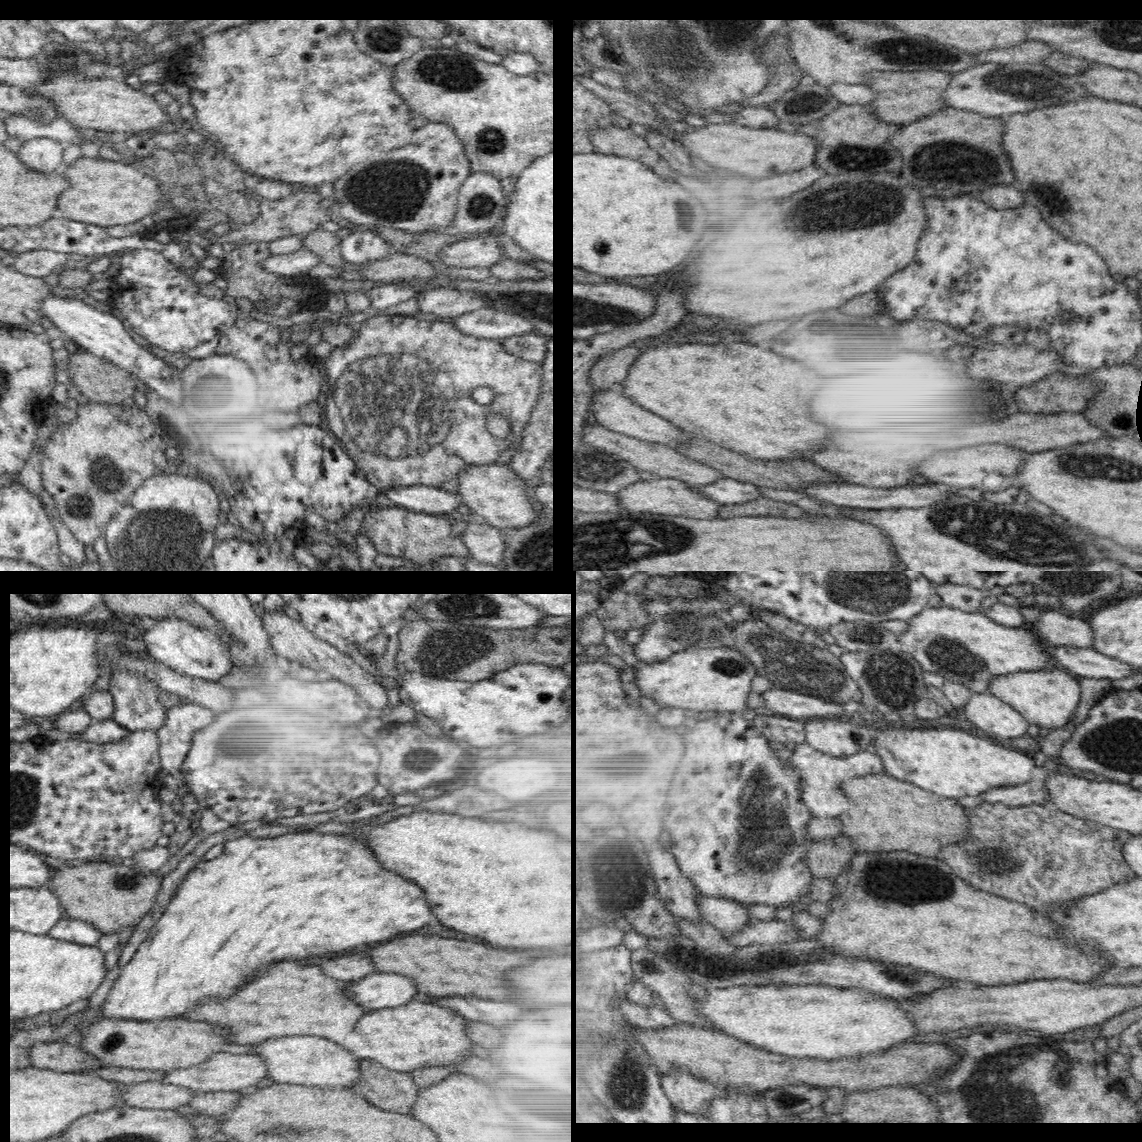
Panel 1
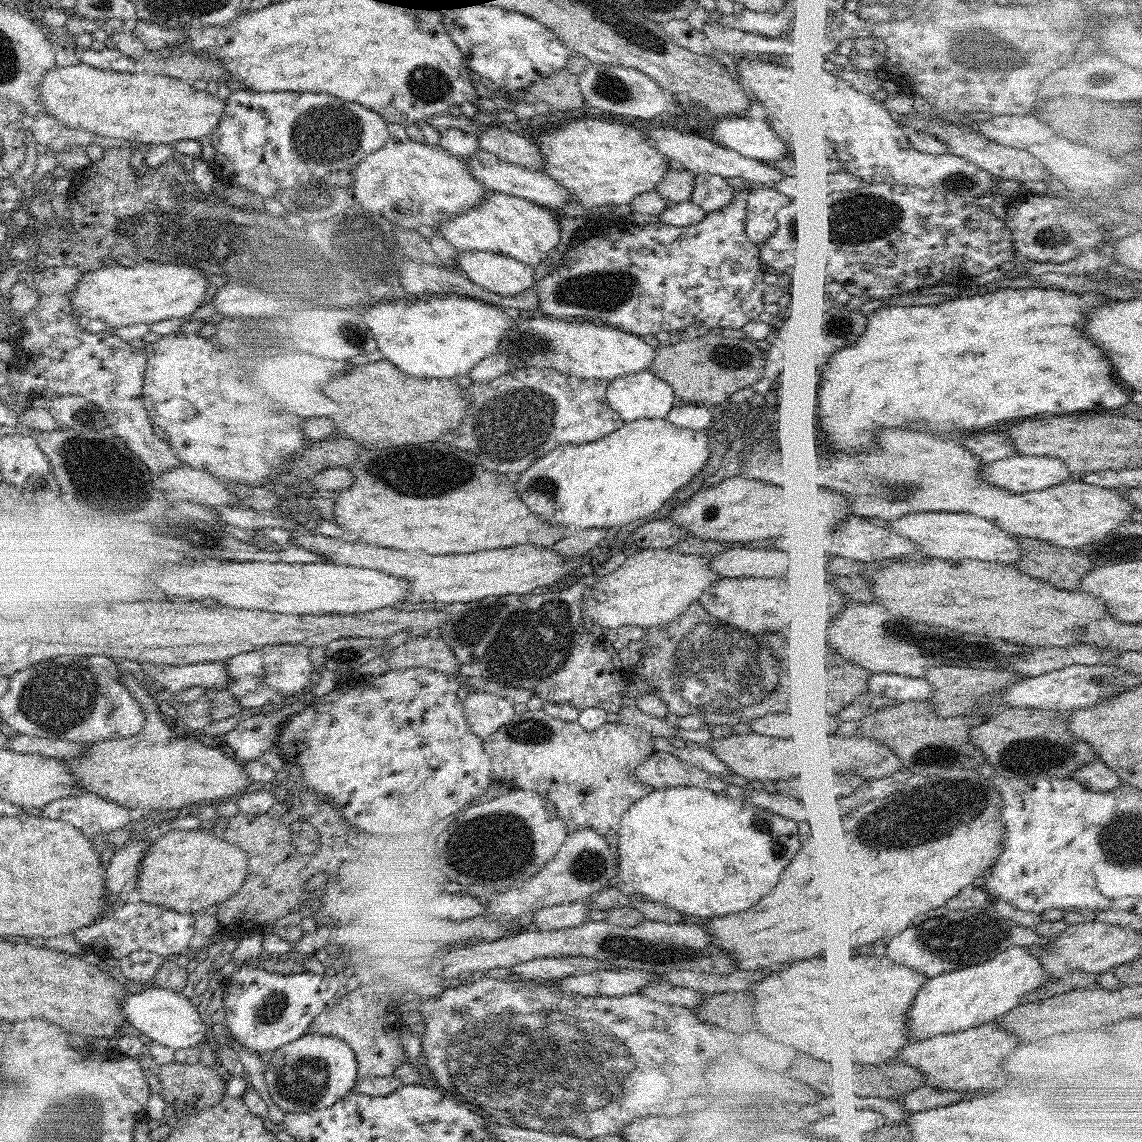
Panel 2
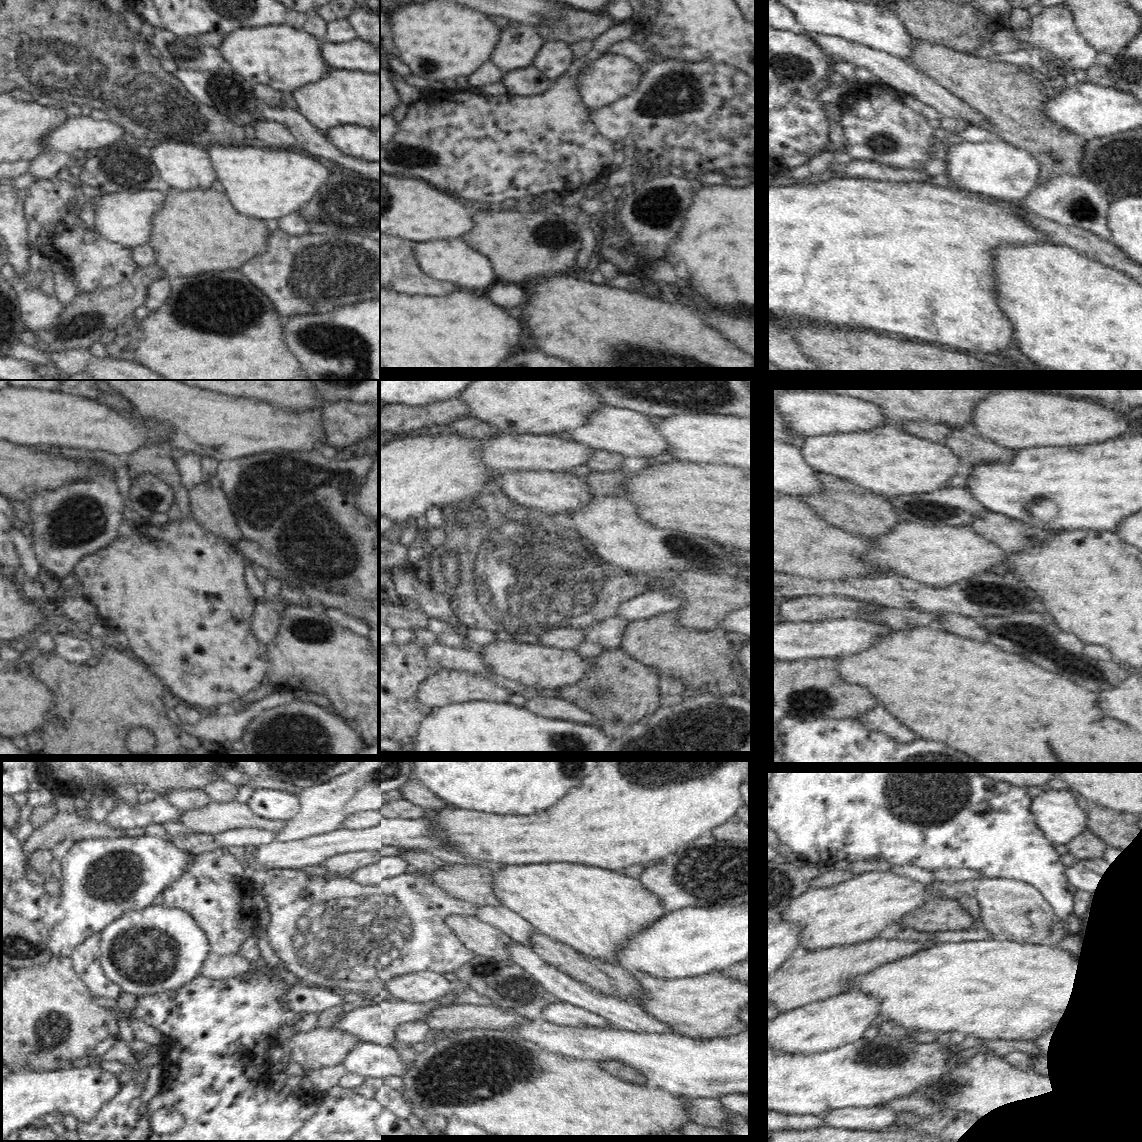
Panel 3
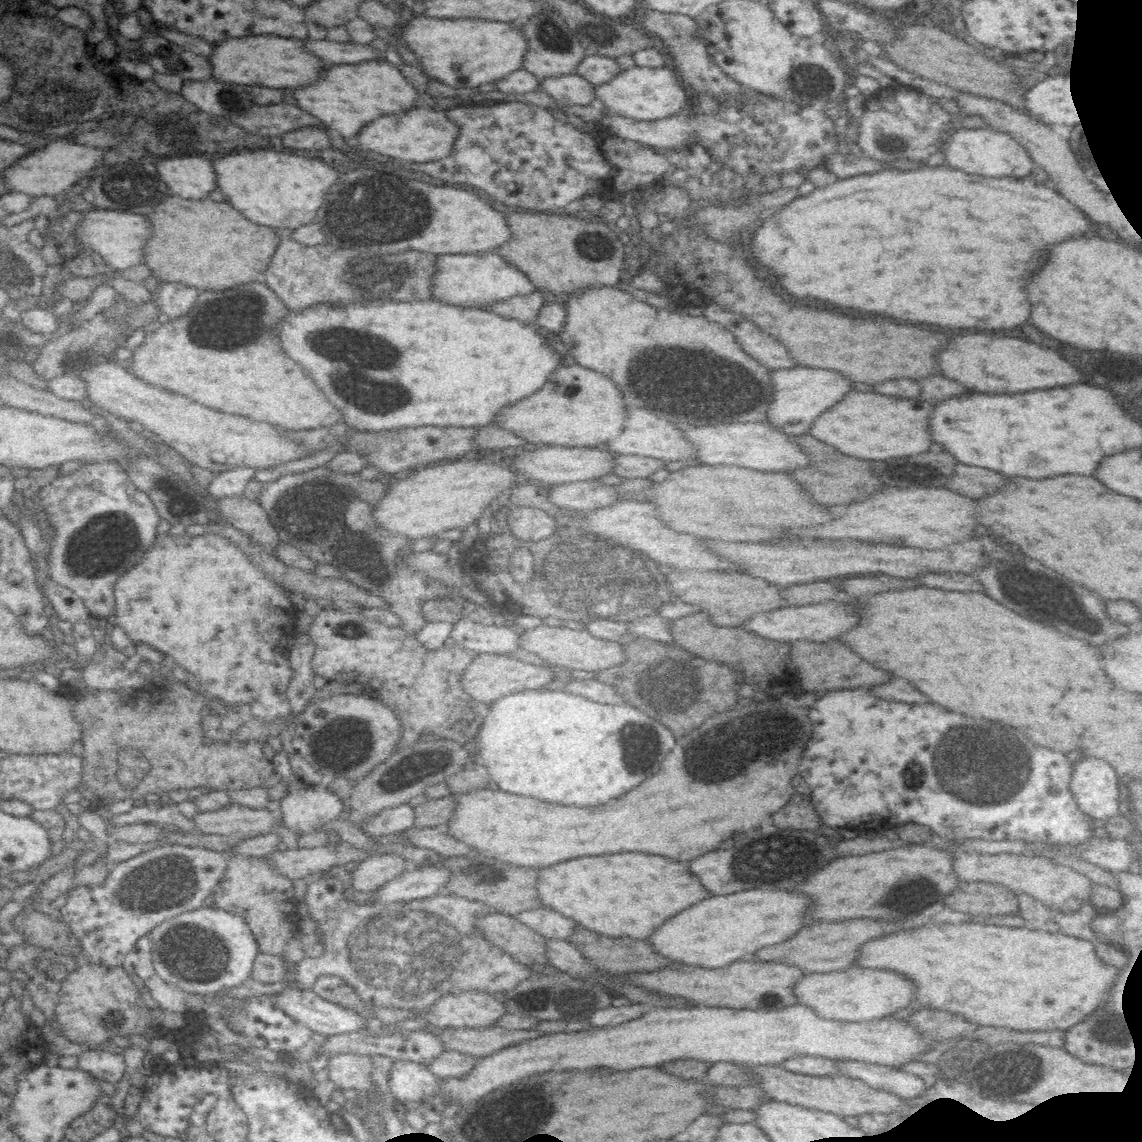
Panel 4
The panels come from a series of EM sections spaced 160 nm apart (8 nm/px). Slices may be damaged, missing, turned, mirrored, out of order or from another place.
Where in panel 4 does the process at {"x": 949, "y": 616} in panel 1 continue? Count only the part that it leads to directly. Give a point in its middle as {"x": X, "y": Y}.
{"x": 267, "y": 61}

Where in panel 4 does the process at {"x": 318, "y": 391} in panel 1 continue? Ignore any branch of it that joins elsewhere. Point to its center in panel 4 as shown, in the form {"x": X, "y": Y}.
{"x": 265, "y": 897}

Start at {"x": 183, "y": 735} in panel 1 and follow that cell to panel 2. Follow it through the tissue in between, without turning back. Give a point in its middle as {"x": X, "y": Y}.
{"x": 764, "y": 203}

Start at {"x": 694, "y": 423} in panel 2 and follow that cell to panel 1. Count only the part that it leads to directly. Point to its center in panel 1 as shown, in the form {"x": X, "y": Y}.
{"x": 70, "y": 929}

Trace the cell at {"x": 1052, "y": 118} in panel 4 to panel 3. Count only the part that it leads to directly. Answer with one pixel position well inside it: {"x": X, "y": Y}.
{"x": 1089, "y": 109}

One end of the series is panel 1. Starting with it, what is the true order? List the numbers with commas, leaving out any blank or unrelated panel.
1, 2, 3, 4

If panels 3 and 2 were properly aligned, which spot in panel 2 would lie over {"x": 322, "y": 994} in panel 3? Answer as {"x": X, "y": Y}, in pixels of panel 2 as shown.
{"x": 474, "y": 1121}

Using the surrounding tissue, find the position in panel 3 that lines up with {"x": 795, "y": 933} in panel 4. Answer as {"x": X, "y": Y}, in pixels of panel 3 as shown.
{"x": 714, "y": 957}

